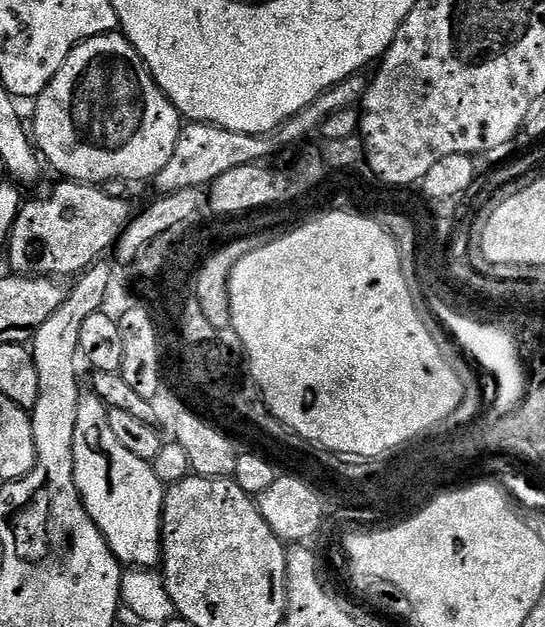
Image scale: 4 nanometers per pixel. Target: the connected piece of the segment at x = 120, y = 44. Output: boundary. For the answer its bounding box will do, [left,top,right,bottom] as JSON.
[30,31,182,183]

